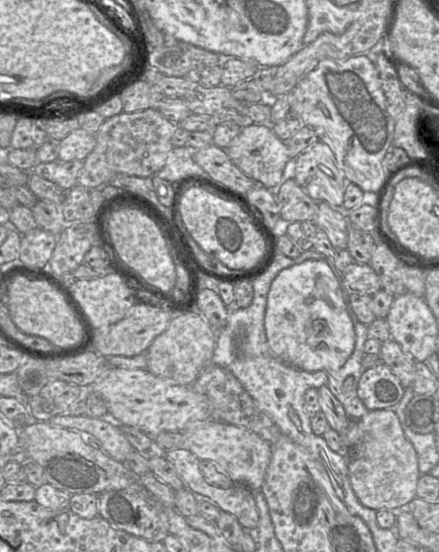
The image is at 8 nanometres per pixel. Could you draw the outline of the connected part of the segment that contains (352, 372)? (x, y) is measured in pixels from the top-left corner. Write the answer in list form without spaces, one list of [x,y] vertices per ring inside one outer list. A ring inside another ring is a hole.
[[[347,297],[346,310],[355,330],[355,348],[339,370],[326,372],[328,375],[326,386],[343,405],[348,418],[358,420],[369,411],[357,395],[359,379],[365,371],[361,361],[365,355],[363,351],[364,343],[369,338],[368,325],[359,322],[351,308],[349,297]]]

